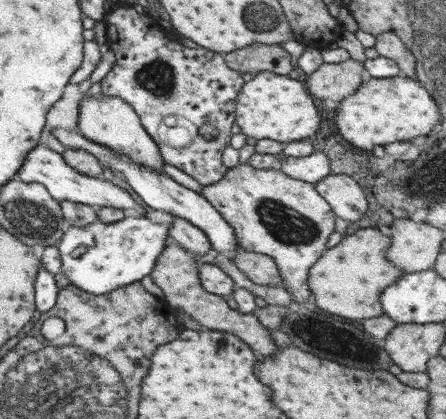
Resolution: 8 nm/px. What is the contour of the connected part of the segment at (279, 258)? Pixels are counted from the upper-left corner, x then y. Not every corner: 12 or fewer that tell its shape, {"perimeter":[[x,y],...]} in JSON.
{"perimeter":[[244,163],[200,195],[294,303],[335,217],[312,184]]}

